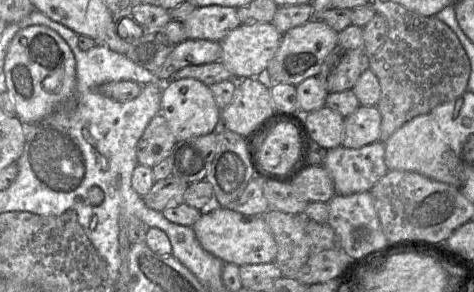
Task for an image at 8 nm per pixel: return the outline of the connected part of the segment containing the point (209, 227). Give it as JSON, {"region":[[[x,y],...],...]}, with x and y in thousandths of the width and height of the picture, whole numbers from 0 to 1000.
{"region":[[[447,702],[405,774],[430,856],[475,904],[500,911],[576,901],[584,866],[580,822],[551,740],[517,740],[485,716]]]}

